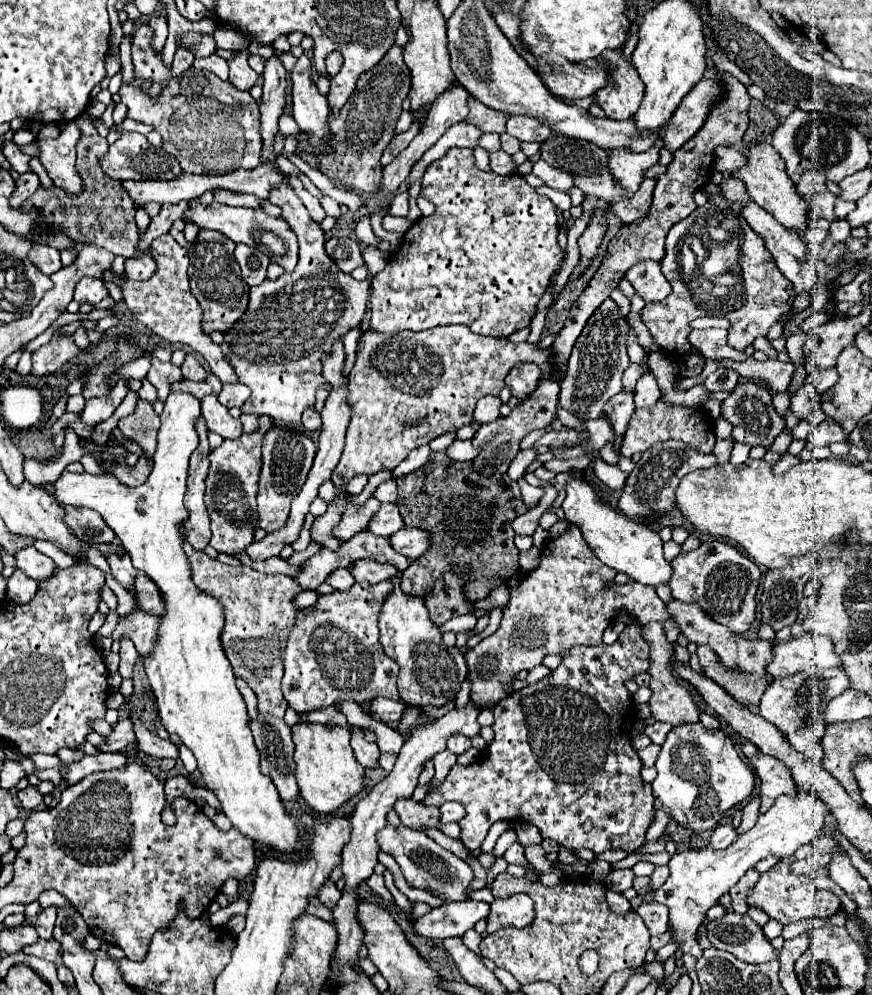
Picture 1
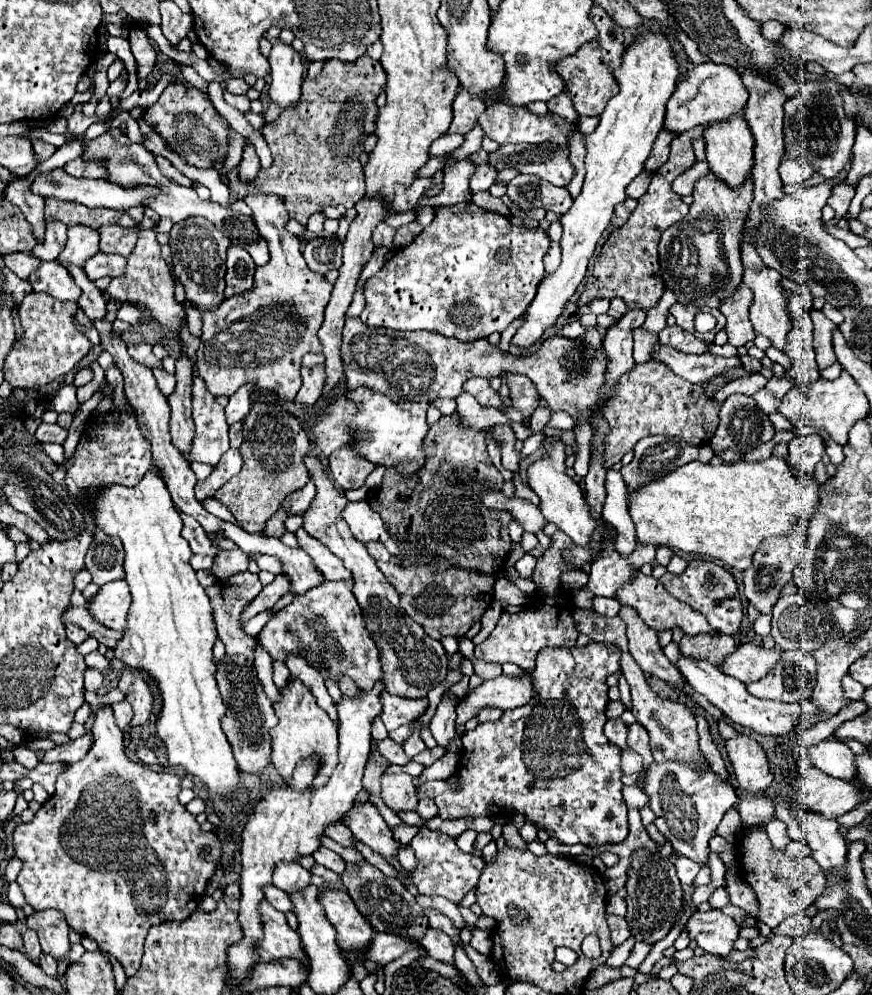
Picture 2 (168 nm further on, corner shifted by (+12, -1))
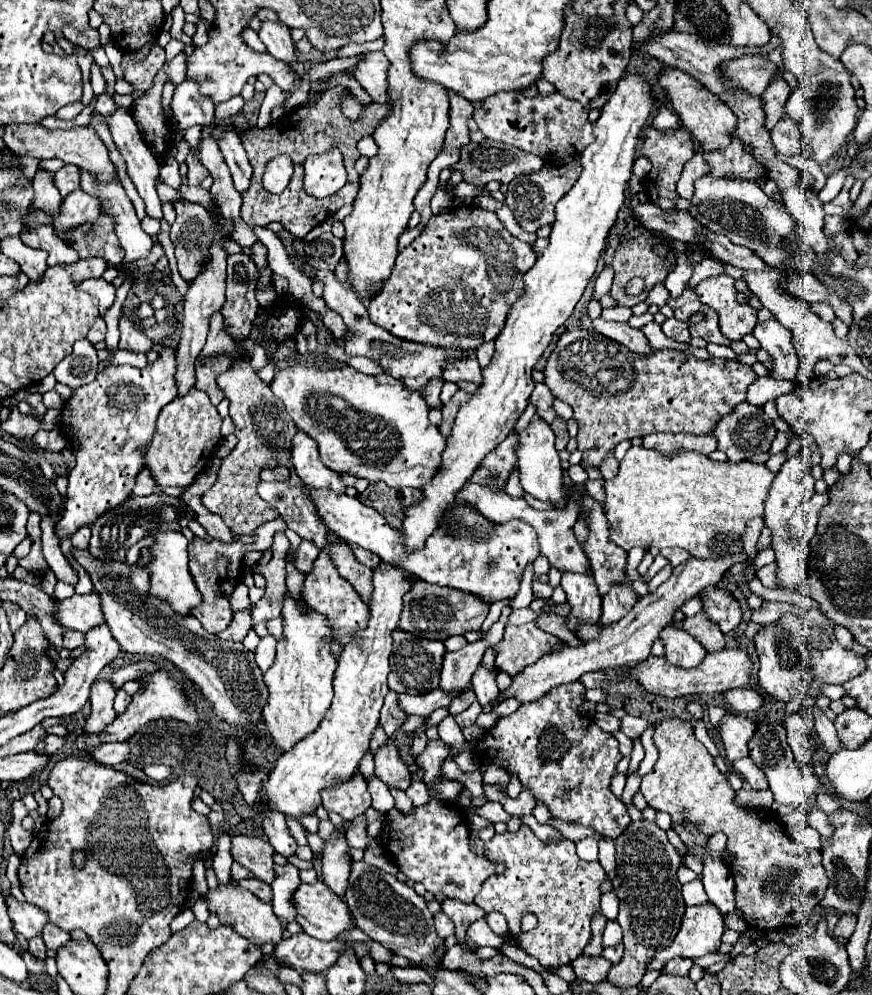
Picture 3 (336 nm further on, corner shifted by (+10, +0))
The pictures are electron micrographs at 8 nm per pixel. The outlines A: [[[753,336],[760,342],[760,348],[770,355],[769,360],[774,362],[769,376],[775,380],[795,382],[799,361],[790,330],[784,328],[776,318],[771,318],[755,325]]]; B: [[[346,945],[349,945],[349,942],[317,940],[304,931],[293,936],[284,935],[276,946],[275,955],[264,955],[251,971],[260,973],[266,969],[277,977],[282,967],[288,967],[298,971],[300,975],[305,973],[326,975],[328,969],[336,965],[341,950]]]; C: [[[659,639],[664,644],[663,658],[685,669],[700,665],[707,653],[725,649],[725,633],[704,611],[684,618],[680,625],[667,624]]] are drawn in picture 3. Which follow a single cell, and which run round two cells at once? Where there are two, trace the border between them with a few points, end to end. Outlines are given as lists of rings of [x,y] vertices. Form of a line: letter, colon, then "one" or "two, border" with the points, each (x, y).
A: one
B: one
C: two, border (680, 624), (694, 638), (707, 652)

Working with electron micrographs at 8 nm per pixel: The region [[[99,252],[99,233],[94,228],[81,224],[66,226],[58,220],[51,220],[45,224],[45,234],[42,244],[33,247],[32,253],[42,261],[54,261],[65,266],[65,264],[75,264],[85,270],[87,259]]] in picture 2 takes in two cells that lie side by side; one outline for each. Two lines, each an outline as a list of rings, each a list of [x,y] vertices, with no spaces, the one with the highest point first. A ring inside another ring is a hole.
[[[51,220],[51,223],[45,224],[45,234],[42,244],[33,247],[32,253],[42,261],[54,261],[67,243],[68,226],[58,220]]]
[[[73,224],[67,228],[67,243],[56,263],[75,264],[85,270],[87,259],[99,252],[99,233],[94,228]]]

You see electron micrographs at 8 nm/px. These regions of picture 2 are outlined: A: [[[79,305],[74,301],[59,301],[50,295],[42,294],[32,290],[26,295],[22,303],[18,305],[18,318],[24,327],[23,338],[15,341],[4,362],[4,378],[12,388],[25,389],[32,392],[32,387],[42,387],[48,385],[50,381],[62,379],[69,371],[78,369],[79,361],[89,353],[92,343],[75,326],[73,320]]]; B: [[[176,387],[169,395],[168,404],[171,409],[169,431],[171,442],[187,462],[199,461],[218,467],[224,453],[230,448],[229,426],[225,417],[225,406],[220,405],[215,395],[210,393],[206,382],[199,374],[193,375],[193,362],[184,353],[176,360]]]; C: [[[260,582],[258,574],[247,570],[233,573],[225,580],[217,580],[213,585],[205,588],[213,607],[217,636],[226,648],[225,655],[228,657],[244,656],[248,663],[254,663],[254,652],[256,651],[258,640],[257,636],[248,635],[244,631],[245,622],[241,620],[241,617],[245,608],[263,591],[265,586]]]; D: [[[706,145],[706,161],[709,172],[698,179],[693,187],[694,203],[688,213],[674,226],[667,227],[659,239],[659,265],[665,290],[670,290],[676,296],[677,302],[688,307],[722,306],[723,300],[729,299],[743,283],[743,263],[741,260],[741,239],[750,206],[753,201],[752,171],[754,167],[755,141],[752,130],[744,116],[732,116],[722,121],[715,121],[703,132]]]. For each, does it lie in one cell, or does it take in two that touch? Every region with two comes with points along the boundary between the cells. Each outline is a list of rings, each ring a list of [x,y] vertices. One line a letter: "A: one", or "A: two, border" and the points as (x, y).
A: one
B: two, border (193, 375), (190, 387), (190, 413), (194, 425), (194, 434), (190, 450), (185, 456)
C: one
D: two, border (709, 172), (735, 189), (740, 188), (747, 181), (751, 181)

